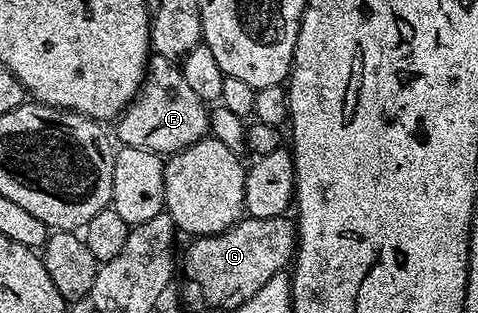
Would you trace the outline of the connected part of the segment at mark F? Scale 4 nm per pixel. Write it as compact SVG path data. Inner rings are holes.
M154 55L138 92L130 106L118 116L117 142L123 147L148 149L157 155L169 157L178 151L196 145L196 141L207 138L210 130L210 113L207 104L196 97L196 92L184 81L181 66L171 60Z

